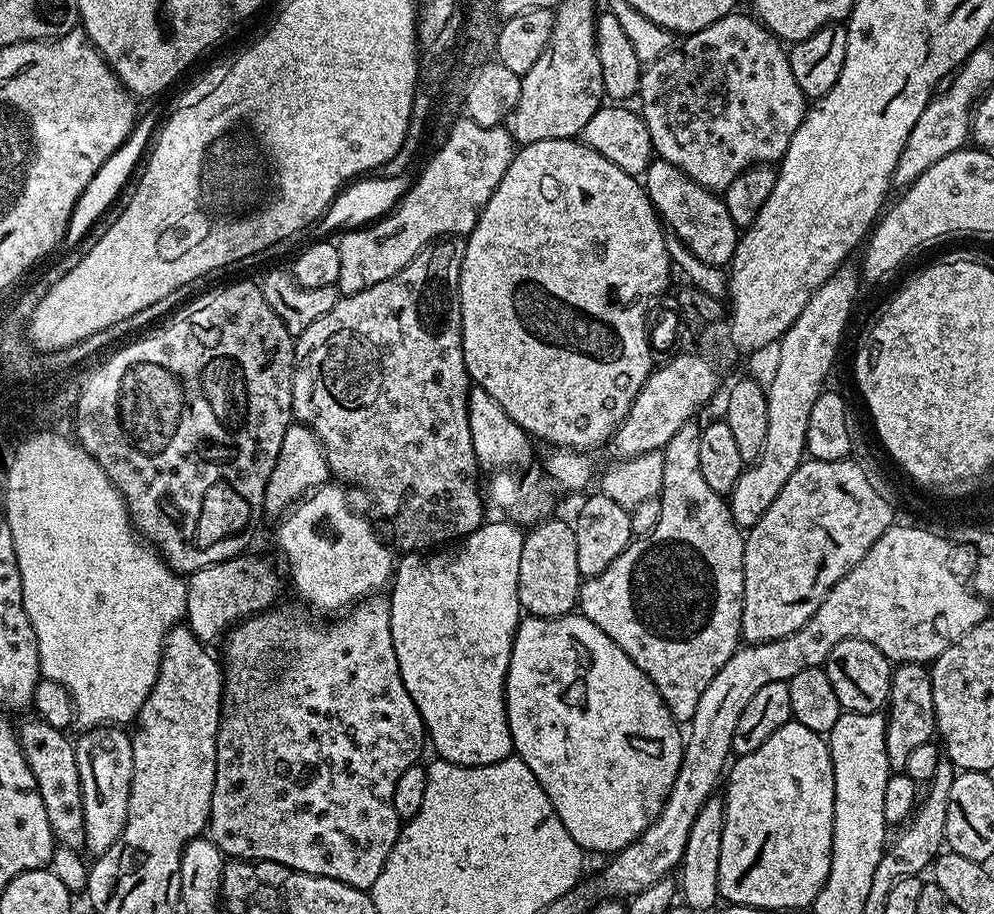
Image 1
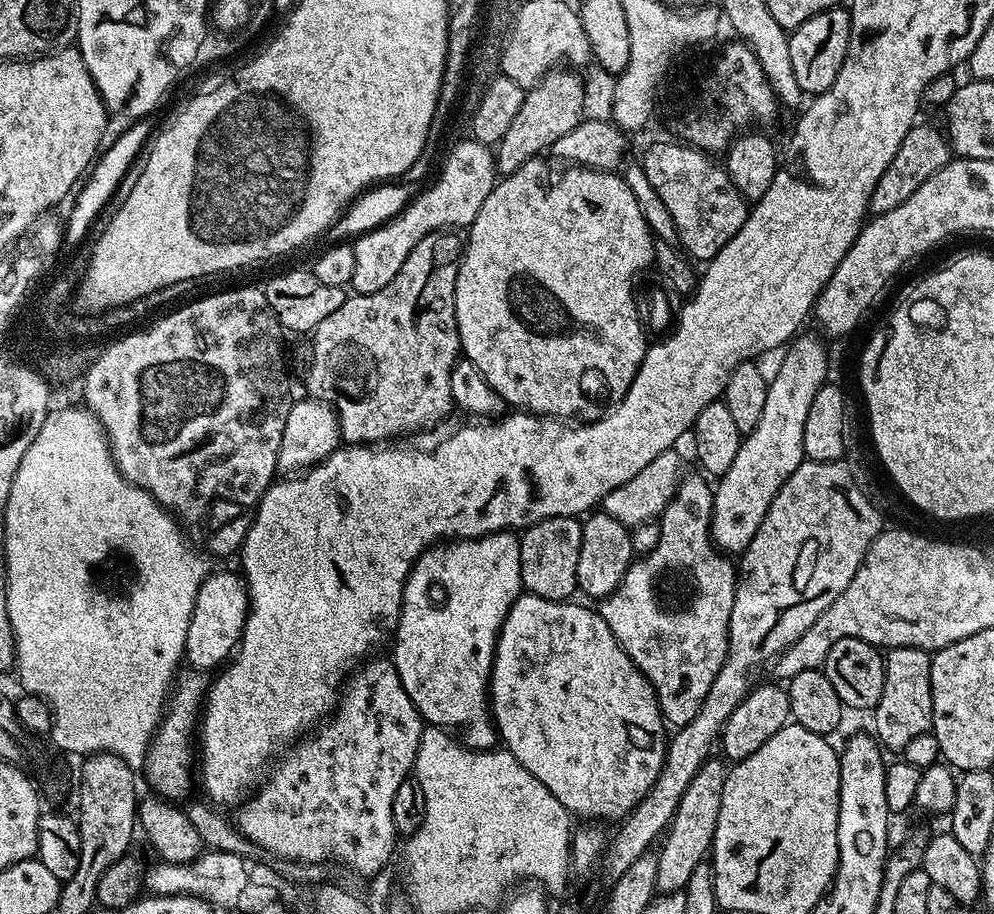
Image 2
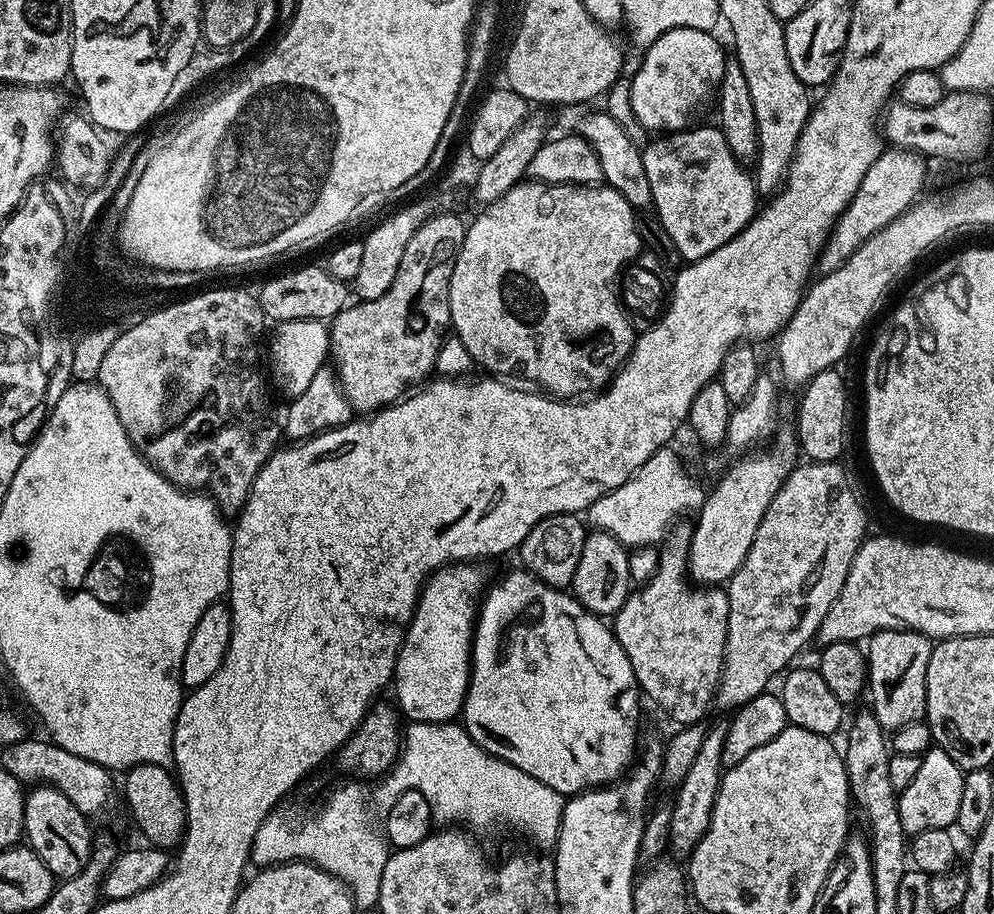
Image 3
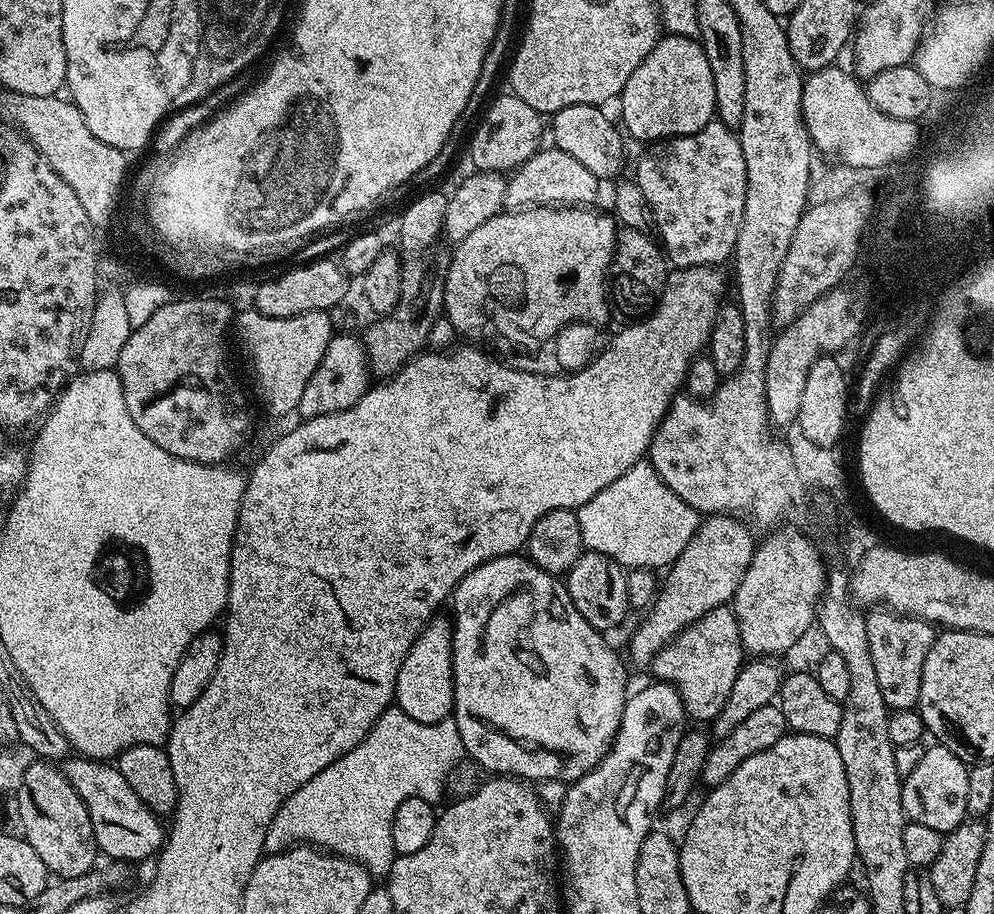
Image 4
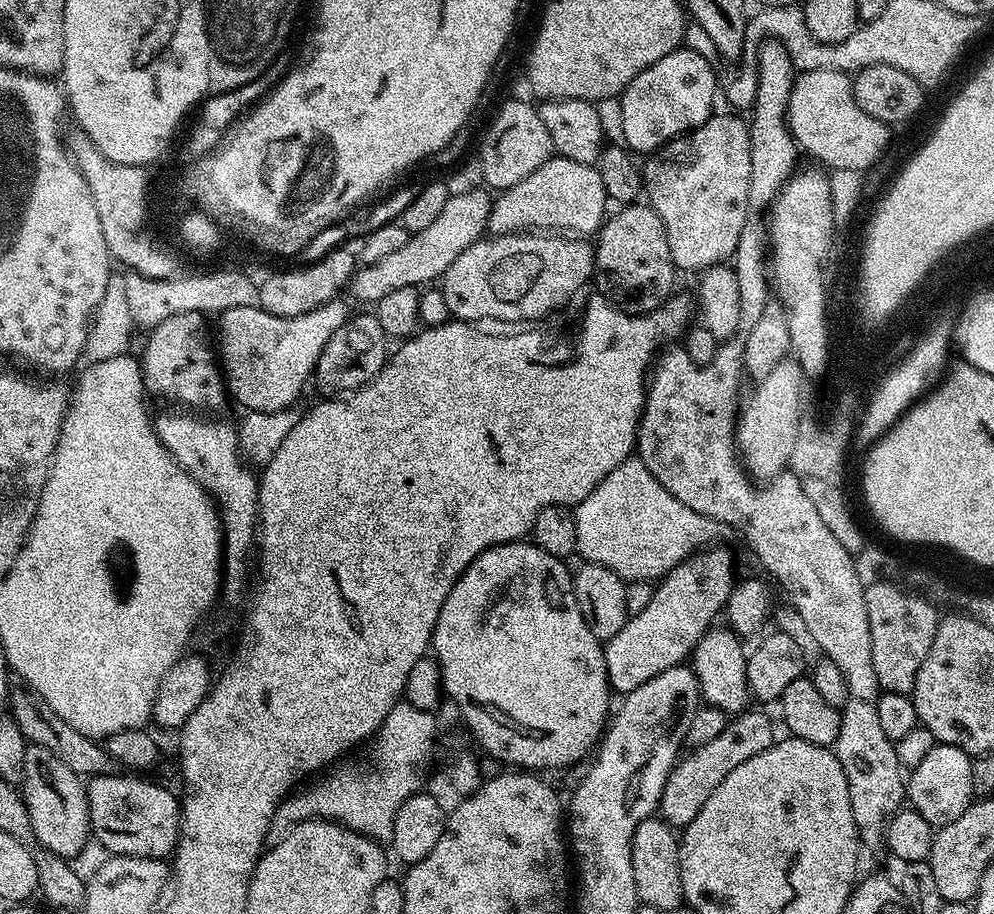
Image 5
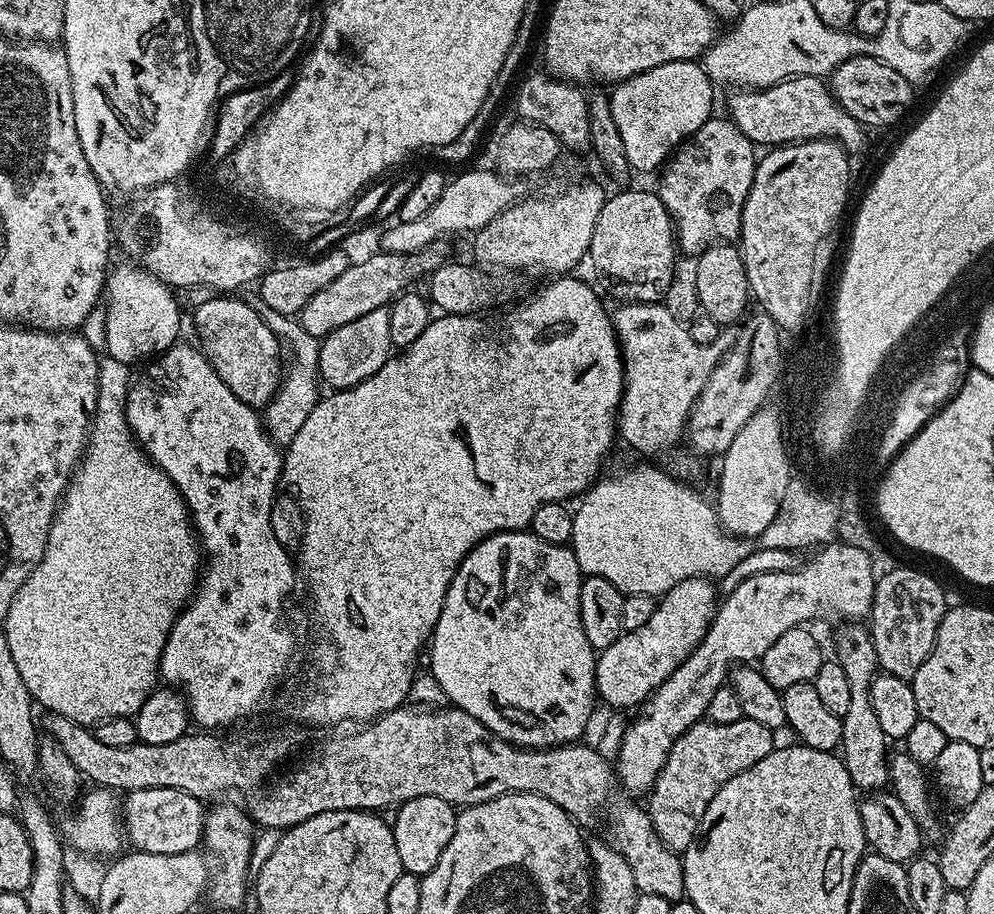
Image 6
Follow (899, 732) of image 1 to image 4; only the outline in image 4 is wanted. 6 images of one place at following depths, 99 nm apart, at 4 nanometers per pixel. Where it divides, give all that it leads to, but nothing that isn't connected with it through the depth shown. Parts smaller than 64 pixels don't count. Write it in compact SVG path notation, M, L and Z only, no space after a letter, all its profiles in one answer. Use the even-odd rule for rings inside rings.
M891 610L869 612L872 613L866 616L866 642L870 642L870 659L874 662L874 675L878 678L878 690L882 690L884 704L890 710L916 708L922 662L937 638L937 629L917 616L901 616Z

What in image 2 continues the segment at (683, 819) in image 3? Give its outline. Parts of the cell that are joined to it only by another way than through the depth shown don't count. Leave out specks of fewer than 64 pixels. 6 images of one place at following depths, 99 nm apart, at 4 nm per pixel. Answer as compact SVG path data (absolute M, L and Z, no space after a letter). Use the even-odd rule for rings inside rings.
M709 758L704 761L698 774L690 778L690 786L686 786L686 794L682 794L682 802L678 802L678 810L674 810L672 821L669 822L662 837L662 843L656 852L658 858L657 893L683 890L686 882L690 882L690 874L694 874L697 866L703 863L711 853L714 830L718 826L718 810L722 810L722 790L728 777L725 761L720 760Z

